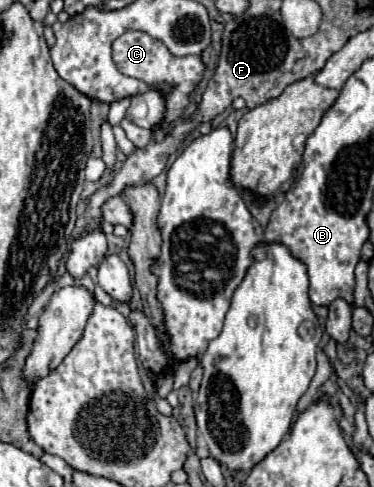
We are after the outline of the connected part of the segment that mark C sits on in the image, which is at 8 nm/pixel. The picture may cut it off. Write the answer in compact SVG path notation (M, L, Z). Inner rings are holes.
M127 31L113 43L113 63L123 75L141 79L151 87L163 85L163 83L169 85L169 89L163 91L165 115L157 129L167 129L167 127L171 127L171 123L175 123L177 119L183 117L185 107L189 105L189 95L197 89L197 85L201 83L203 73L205 73L205 63L201 59L201 55L177 57L159 39L153 39L151 35L147 35L143 31Z

